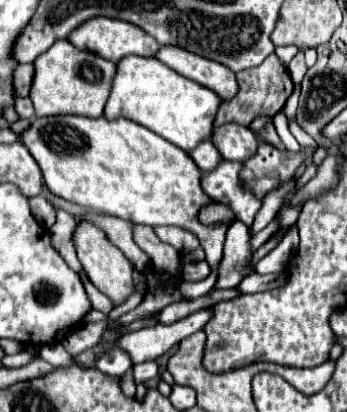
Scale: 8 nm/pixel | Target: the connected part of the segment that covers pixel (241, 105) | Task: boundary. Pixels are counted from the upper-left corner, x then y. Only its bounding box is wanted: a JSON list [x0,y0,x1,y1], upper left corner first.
[215,54,293,126]

